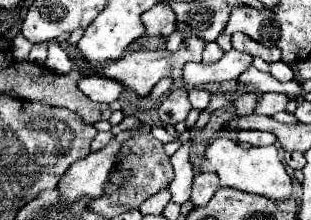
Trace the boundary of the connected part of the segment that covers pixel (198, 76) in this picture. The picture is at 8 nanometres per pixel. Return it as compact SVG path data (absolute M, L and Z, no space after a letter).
M232 48L214 64L204 64L204 62L184 64L182 80L188 86L220 84L220 82L226 82L226 80L236 80L250 64L252 64L250 54L238 52L238 50Z

